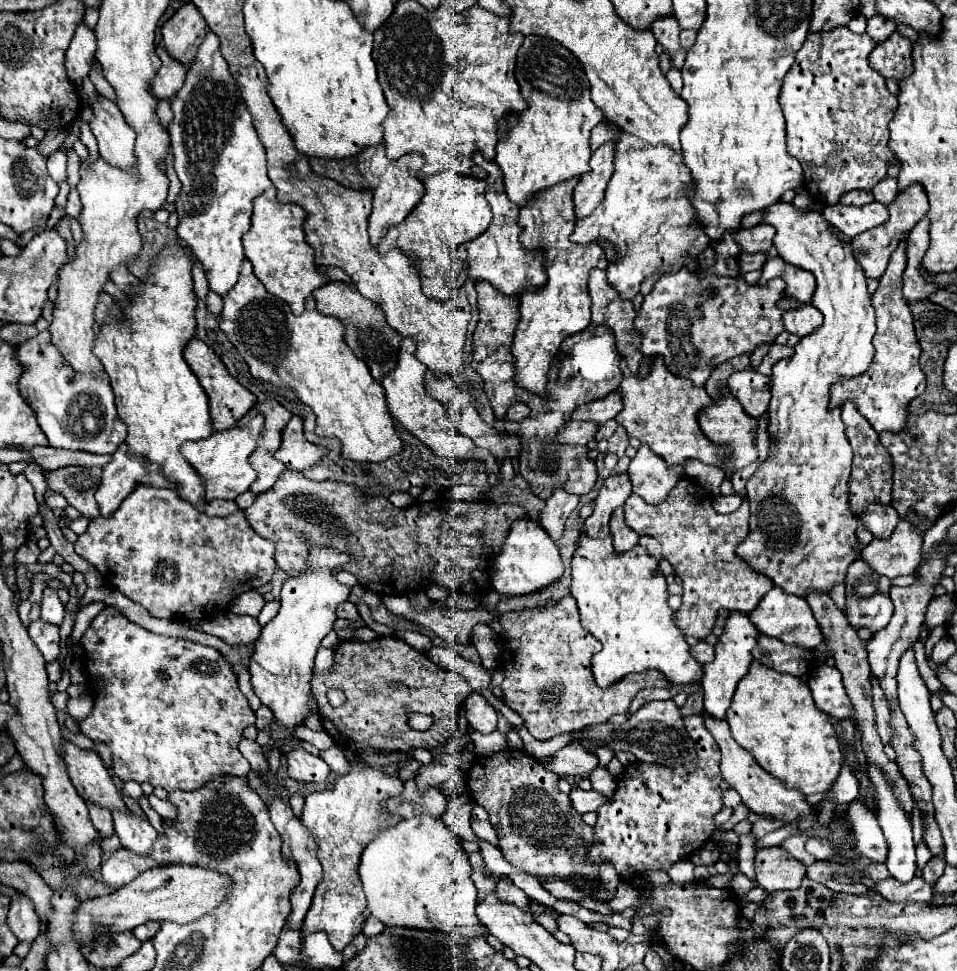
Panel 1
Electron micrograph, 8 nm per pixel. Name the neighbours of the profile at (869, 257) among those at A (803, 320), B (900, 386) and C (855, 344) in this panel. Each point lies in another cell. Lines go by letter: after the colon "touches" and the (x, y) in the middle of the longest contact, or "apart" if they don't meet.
A: apart
B: touches (890, 255)
C: touches (857, 261)

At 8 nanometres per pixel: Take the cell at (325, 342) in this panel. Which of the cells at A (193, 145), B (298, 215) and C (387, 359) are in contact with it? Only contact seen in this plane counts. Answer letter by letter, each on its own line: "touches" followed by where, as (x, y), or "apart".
A: touches (238, 278)
B: touches (274, 294)
C: touches (345, 338)

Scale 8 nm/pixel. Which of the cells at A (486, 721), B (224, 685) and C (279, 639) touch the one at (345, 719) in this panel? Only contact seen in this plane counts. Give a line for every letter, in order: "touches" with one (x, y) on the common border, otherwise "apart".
A: touches (466, 698)
B: apart
C: touches (310, 683)

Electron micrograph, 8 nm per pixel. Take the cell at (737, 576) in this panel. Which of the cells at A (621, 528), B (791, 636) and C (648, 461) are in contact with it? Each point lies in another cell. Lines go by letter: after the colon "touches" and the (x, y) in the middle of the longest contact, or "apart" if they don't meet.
A: touches (626, 523)
B: touches (761, 599)
C: touches (662, 500)

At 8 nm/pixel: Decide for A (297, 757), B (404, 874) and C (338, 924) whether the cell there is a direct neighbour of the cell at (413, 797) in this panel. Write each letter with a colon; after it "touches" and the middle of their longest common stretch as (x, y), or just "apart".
A: apart
B: touches (422, 814)
C: touches (390, 798)

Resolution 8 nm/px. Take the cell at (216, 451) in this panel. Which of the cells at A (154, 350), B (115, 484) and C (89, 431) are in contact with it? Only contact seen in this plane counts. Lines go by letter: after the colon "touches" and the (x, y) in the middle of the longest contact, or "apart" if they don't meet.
A: touches (190, 463)
B: apart
C: apart

